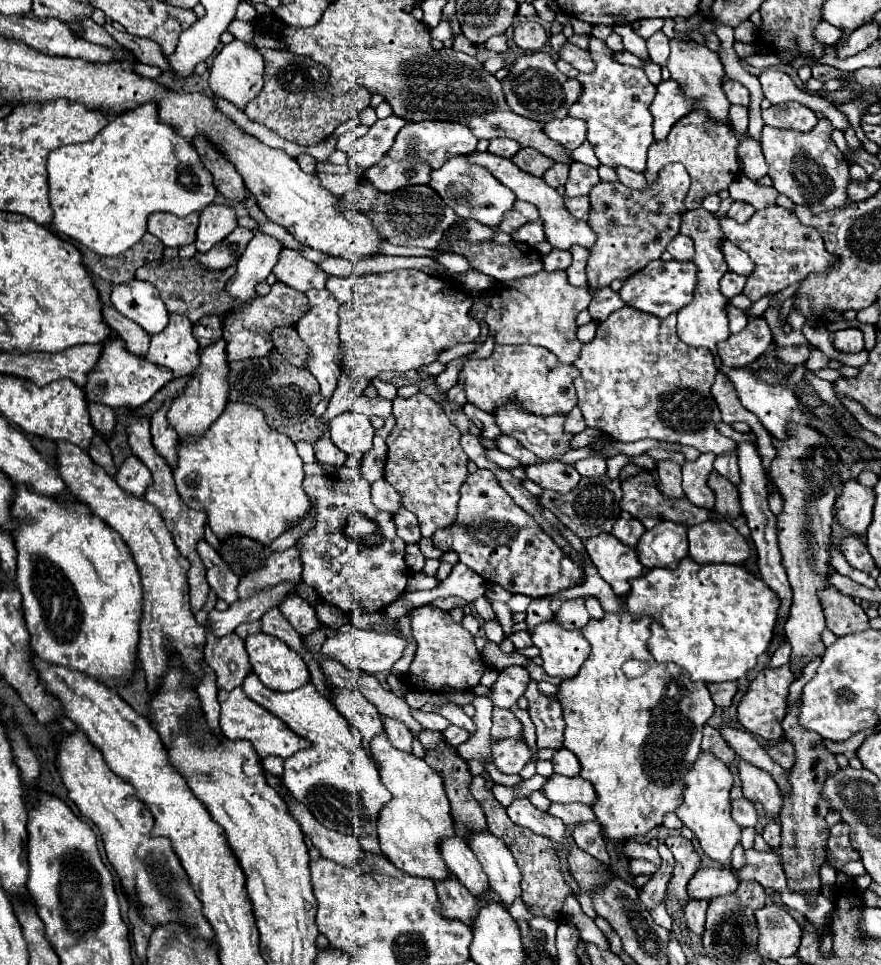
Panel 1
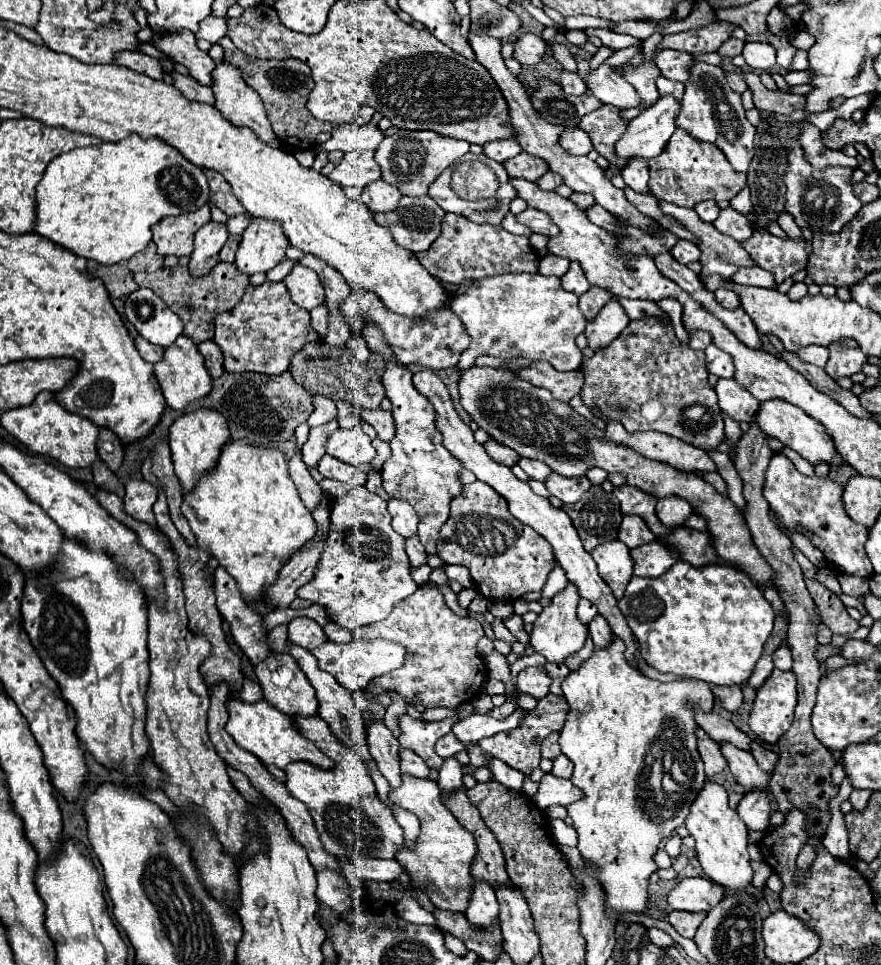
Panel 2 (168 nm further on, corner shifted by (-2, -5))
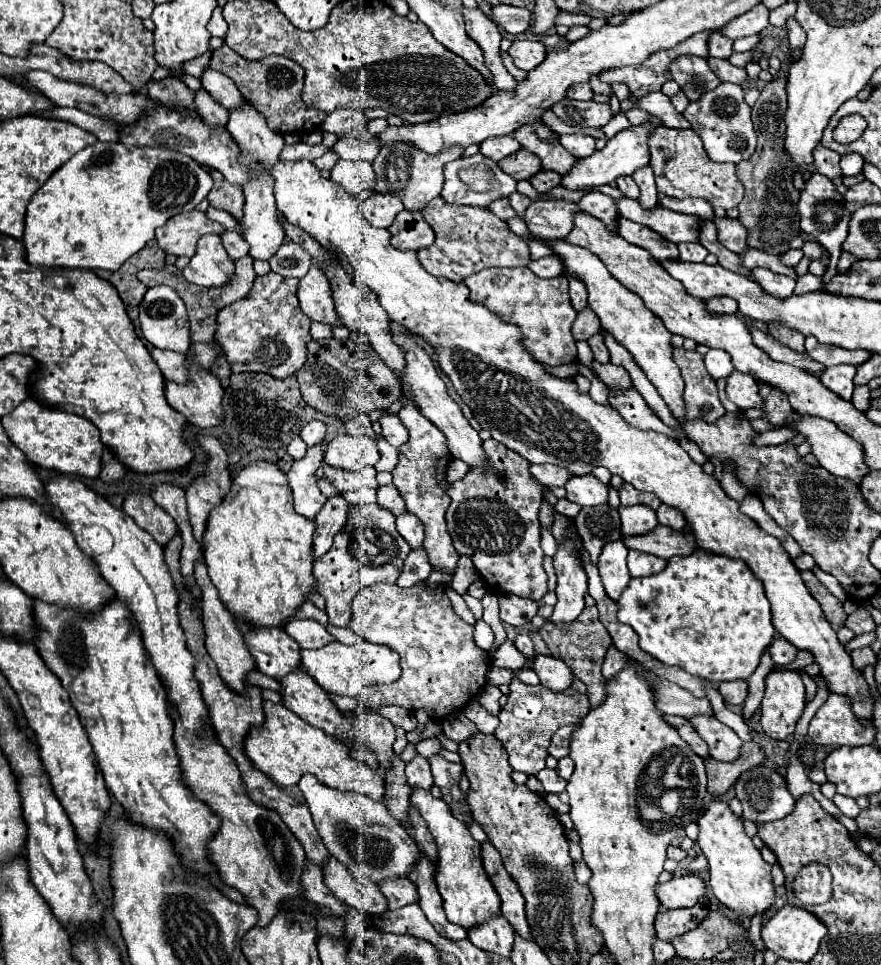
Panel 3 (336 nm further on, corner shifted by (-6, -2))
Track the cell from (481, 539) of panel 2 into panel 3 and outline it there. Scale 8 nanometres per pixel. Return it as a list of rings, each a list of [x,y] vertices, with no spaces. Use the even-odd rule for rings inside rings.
[[[495,439],[483,441],[485,453],[489,461],[493,463],[493,471],[481,471],[471,469],[461,481],[453,483],[449,487],[451,505],[447,509],[447,527],[449,535],[453,537],[453,547],[459,555],[465,555],[473,561],[475,569],[487,583],[487,589],[495,595],[513,593],[519,597],[529,597],[539,601],[547,593],[547,573],[543,569],[543,549],[541,549],[541,523],[539,523],[539,507],[543,501],[541,485],[531,477],[529,473],[529,461],[517,455],[515,451],[509,451],[505,445],[497,443]],[[495,471],[499,471],[505,479],[499,481],[495,477]]]

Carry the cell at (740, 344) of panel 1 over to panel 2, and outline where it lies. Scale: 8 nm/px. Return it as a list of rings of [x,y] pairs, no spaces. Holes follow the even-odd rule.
[[[713,344],[705,348],[705,362],[707,362],[707,372],[715,374],[717,378],[733,378],[735,374],[733,358],[729,358],[729,354],[725,354],[721,348]]]

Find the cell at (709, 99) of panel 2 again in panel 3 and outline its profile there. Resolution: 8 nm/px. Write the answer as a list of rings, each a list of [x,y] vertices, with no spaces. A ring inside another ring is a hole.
[[[721,83],[717,89],[707,91],[699,101],[691,101],[683,111],[683,117],[691,123],[691,129],[701,137],[707,155],[713,161],[741,163],[755,151],[755,131],[751,123],[751,109],[743,99],[743,87],[733,83]]]

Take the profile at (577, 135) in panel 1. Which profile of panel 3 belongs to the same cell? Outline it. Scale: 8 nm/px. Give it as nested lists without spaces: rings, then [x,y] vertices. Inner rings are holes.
[[[561,135],[561,145],[575,157],[583,159],[595,151],[595,139],[591,135]]]

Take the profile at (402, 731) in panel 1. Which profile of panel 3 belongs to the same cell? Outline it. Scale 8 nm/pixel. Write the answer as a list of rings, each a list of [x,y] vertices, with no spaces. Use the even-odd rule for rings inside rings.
[[[417,755],[415,759],[411,759],[405,767],[405,775],[407,775],[407,783],[411,787],[423,787],[423,789],[431,789],[433,785],[433,777],[431,777],[431,769],[429,769],[429,761],[421,759],[421,755]]]

